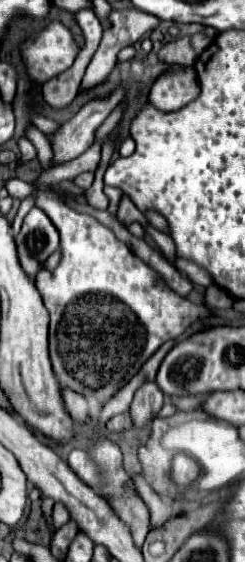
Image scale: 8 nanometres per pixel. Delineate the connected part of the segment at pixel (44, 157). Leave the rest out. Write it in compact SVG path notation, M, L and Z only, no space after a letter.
M33 125L25 129L25 137L35 145L35 149L37 149L37 159L39 159L43 171L51 169L51 167L53 167L53 165L51 165L51 155L53 155L53 151L51 151L49 139L47 139L37 127L33 127Z

